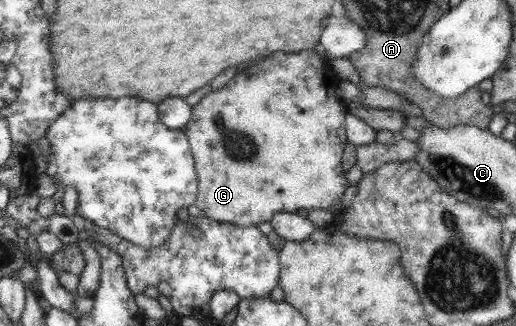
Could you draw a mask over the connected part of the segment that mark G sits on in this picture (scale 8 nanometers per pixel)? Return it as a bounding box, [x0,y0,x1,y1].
[181,50,348,227]

